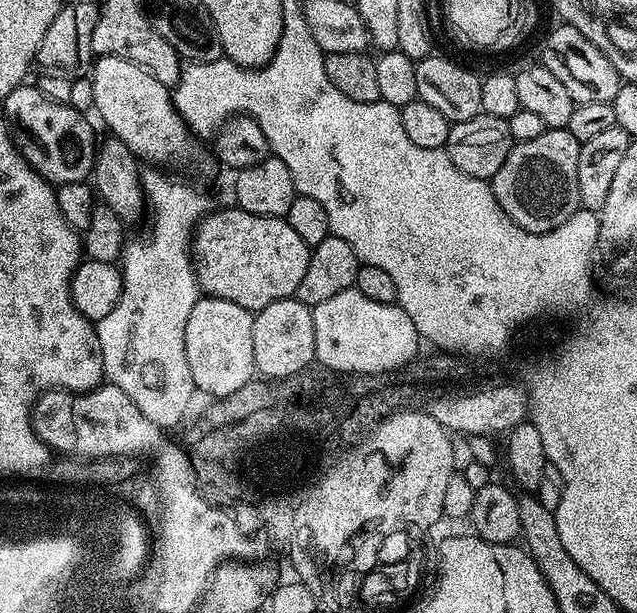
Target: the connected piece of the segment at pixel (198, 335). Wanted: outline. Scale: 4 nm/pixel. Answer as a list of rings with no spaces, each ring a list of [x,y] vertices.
[[[203,295],[197,303],[193,303],[189,323],[185,323],[185,359],[189,359],[189,375],[193,375],[193,383],[200,394],[208,393],[211,399],[218,399],[250,386],[257,373],[253,359],[254,322],[252,310],[237,307],[237,303],[229,303],[229,299]]]

